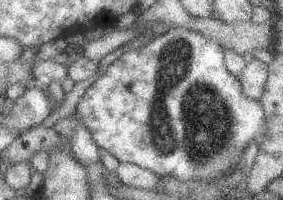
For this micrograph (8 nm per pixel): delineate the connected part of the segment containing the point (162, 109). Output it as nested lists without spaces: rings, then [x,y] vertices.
[[[172,27],[165,33],[150,39],[149,42],[140,48],[136,47],[135,49],[130,49],[128,52],[122,53],[122,56],[108,65],[106,72],[94,79],[94,82],[79,99],[74,114],[81,119],[83,125],[90,131],[95,143],[102,150],[110,152],[120,163],[132,163],[143,169],[155,172],[159,177],[162,175],[173,176],[182,182],[215,181],[231,173],[231,170],[235,169],[236,165],[240,166],[244,149],[248,147],[252,140],[255,140],[259,144],[267,129],[265,114],[259,99],[248,98],[241,89],[239,78],[226,70],[224,66],[224,51],[222,45],[208,38],[206,35],[184,27]]]

